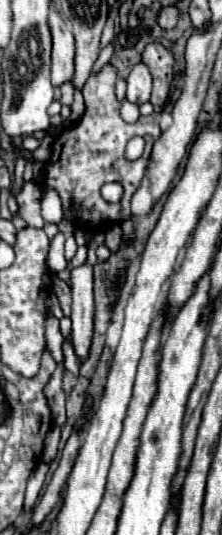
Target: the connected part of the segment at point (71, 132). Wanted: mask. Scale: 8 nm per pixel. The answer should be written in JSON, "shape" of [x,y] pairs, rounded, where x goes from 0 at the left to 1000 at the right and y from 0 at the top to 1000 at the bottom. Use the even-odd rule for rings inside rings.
{"shape":[[[495,120],[459,123],[432,138],[414,138],[396,146],[396,153],[369,164],[387,209],[378,209],[369,224],[351,228],[351,236],[324,236],[261,254],[234,295],[207,310],[207,348],[198,351],[261,355],[261,363],[279,366],[279,378],[288,378],[288,393],[315,374],[360,378],[351,393],[315,396],[315,400],[288,396],[288,400],[324,419],[360,422],[387,434],[441,434],[441,426],[468,422],[468,411],[541,415],[586,404],[586,370],[649,329],[658,303],[685,284],[685,269],[694,269],[694,262],[721,258],[721,239],[712,239],[721,213],[694,209],[685,217],[622,221],[604,232],[568,232],[541,221],[541,213],[532,213],[541,191],[514,179],[523,146],[532,146],[523,127]],[[604,254],[640,254],[658,262],[658,277],[649,277],[649,288],[613,303],[577,303],[559,295],[559,277],[568,277],[568,265]],[[477,340],[550,344],[559,363],[550,363],[541,378],[505,381],[450,366],[450,348]]]}

